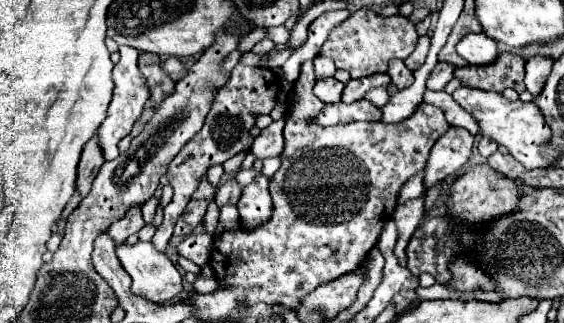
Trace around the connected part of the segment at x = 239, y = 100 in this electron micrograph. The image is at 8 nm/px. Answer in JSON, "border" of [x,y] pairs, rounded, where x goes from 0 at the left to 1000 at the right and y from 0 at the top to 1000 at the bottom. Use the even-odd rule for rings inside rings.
{"border":[[[420,198],[413,211],[410,248],[402,254],[402,266],[395,279],[388,279],[388,291],[381,303],[381,328],[374,328],[374,353],[367,353],[367,378],[360,384],[360,402],[353,415],[346,415],[346,427],[339,427],[339,440],[332,440],[324,452],[317,483],[310,483],[303,495],[296,551],[310,588],[310,607],[307,607],[303,632],[296,632],[289,644],[289,687],[268,743],[282,780],[289,780],[296,768],[300,737],[307,724],[307,700],[310,700],[314,675],[324,663],[324,650],[328,650],[332,625],[339,619],[339,601],[346,594],[360,539],[378,508],[395,508],[399,495],[413,489],[417,477],[445,464],[445,446],[449,446],[445,402],[452,396],[452,378],[463,353],[480,353],[480,341],[491,316],[495,272],[498,272],[498,248],[480,211],[445,211],[445,204],[431,204],[431,198]]]}

